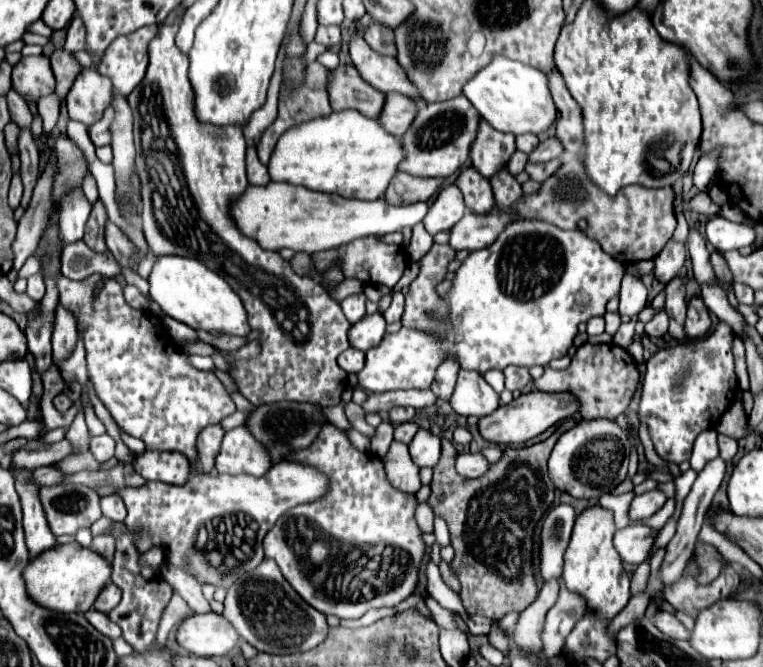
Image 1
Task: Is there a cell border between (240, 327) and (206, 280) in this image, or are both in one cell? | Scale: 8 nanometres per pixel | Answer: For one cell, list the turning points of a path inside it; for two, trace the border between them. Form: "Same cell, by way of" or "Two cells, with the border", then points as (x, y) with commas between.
Same cell, by way of (234, 317), (211, 296)

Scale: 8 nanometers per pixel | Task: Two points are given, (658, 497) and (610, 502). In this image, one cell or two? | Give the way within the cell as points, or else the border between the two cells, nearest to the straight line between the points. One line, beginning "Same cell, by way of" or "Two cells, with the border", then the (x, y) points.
Two cells, with the border (635, 496), (631, 504), (629, 514), (631, 520), (637, 522)

